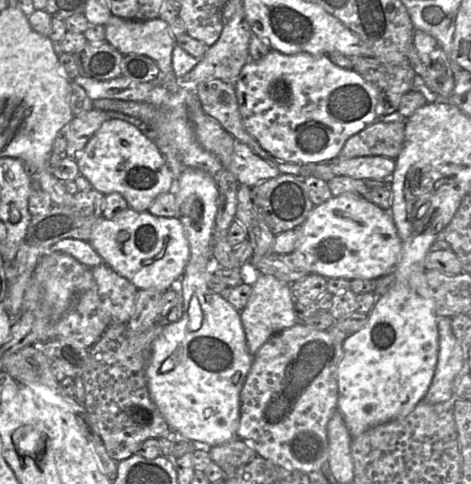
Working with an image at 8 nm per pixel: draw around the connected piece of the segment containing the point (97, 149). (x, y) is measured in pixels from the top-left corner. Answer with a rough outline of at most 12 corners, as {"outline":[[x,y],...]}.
{"outline":[[109,118],[78,155],[104,195],[147,211],[175,178],[156,144]]}

